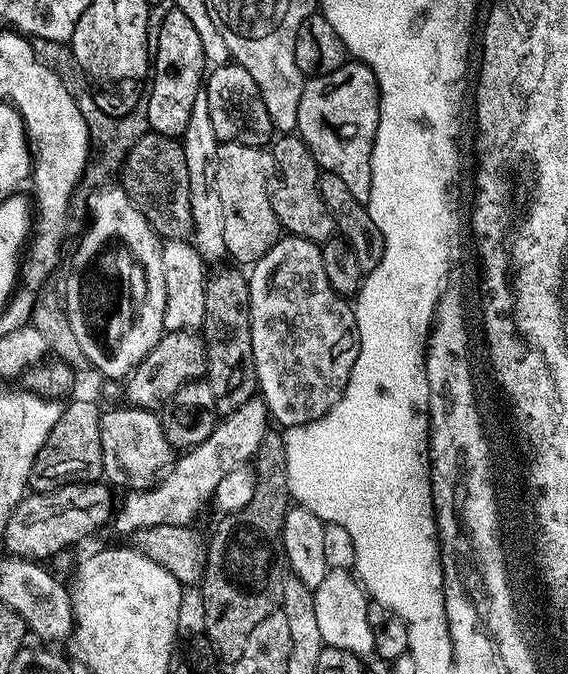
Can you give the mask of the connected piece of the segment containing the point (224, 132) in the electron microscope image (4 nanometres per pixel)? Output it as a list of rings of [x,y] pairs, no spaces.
[[[229,62],[215,65],[205,79],[204,95],[210,107],[212,129],[221,143],[265,147],[273,139],[274,129],[269,111],[262,101],[257,83],[241,64]]]

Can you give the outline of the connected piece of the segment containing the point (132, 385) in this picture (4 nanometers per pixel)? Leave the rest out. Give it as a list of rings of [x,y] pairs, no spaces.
[[[195,331],[165,332],[164,337],[142,358],[142,362],[123,381],[124,396],[133,408],[159,409],[159,404],[167,405],[175,392],[189,380],[199,377],[205,363],[204,341]]]

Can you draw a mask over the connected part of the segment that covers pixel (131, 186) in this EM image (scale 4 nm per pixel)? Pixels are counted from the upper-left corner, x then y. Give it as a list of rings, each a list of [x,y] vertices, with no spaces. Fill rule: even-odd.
[[[147,132],[125,159],[121,187],[163,239],[187,239],[192,233],[188,168],[181,143],[171,136]]]

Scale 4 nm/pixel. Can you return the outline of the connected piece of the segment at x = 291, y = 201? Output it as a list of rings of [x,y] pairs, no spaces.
[[[284,134],[279,139],[271,145],[270,151],[278,173],[278,187],[275,189],[272,205],[280,227],[287,235],[304,236],[307,240],[313,240],[315,244],[322,245],[337,231],[334,218],[326,202],[322,202],[320,197],[322,170],[316,165],[316,159],[310,154],[306,142],[301,140],[299,135]]]

